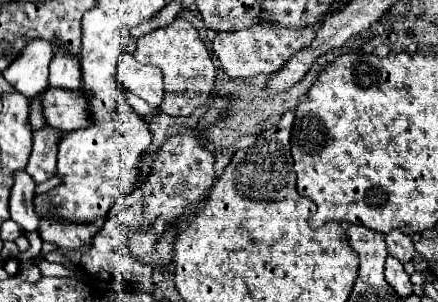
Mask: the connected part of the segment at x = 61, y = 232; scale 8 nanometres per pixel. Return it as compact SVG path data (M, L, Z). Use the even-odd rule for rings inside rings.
M41 220L39 224L39 236L43 242L51 242L57 244L57 250L81 250L85 244L91 244L95 234L99 232L99 228L95 224L61 224L59 220Z

